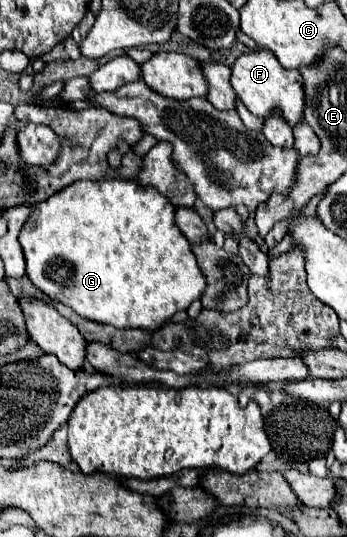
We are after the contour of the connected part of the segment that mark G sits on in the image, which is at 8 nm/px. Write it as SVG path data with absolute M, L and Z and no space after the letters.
M106 178L74 182L32 206L32 214L20 230L26 274L50 300L70 306L82 318L112 324L114 328L158 330L176 312L188 310L206 286L190 242L174 224L174 212L176 208L156 188L140 186L136 180Z

